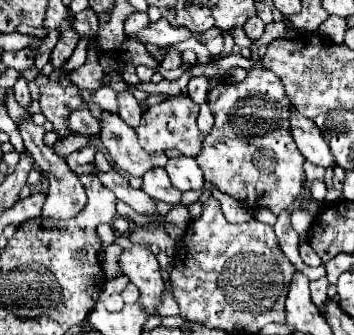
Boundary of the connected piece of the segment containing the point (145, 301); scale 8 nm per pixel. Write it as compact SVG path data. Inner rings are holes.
M135 244L133 248L123 250L117 262L119 270L139 288L139 304L147 312L155 312L159 294L163 292L163 278L155 254L149 248Z

